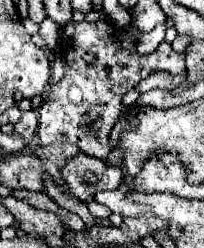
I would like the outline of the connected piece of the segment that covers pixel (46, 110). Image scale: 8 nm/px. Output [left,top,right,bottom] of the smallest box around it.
[37,21,187,161]

